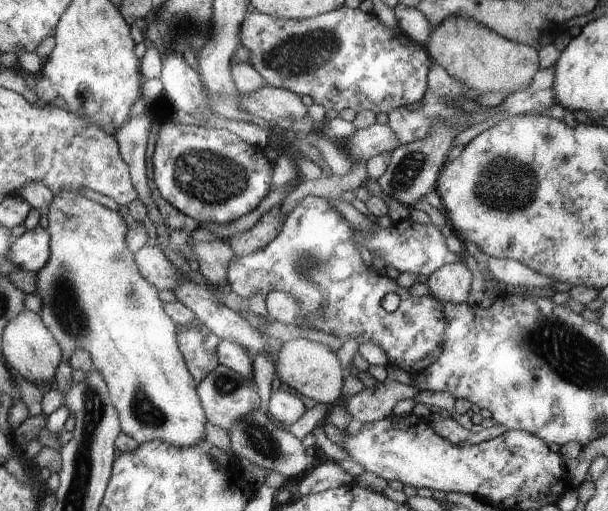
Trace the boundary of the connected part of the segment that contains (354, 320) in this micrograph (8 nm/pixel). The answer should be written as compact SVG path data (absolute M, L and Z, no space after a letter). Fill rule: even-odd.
M308 195L292 209L284 221L281 233L266 248L231 260L228 283L240 297L253 297L259 292L266 297L272 291L287 292L301 306L301 317L294 330L297 327L308 327L334 335L342 341L350 337L355 337L358 344L371 341L384 351L390 366L416 376L443 355L447 329L444 303L431 293L414 297L409 288L401 287L395 279L389 279L372 265L367 265L356 244L355 232L351 222L327 198ZM389 293L396 293L400 297L399 307L392 313L383 307L383 299Z

